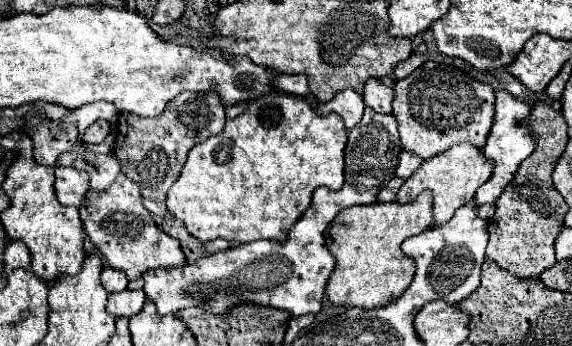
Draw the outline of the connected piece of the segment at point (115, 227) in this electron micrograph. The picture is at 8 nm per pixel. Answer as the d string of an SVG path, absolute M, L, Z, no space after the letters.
M123 173L103 193L89 189L79 205L79 213L89 239L95 243L101 255L105 255L109 267L125 271L131 281L139 279L147 269L183 267L187 263L179 241L163 233L163 229L153 221L151 213L143 205L139 185L127 181Z

